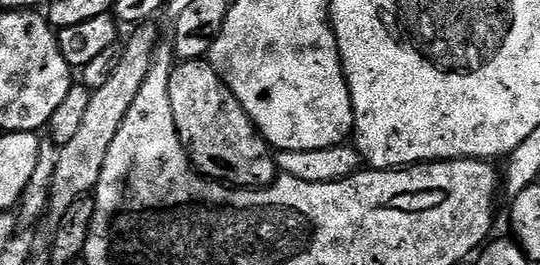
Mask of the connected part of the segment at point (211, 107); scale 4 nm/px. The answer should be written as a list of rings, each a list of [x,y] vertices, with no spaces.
[[[189,60],[176,65],[171,74],[171,114],[175,114],[175,130],[193,167],[202,176],[234,188],[268,188],[279,175],[277,161],[269,143],[261,136],[243,106],[231,94],[213,65],[205,60]]]

